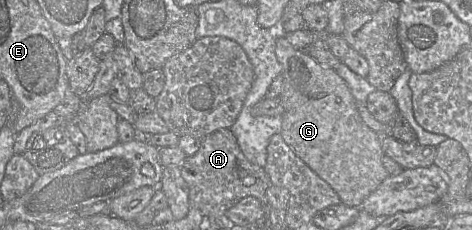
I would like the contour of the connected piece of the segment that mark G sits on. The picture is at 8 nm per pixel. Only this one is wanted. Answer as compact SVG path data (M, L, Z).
M277 33L275 54L282 66L283 83L279 98L284 108L281 126L283 140L332 187L343 204L360 208L362 202L389 176L383 165L382 136L363 122L354 96L335 69L324 67L310 55L295 49L283 33Z

